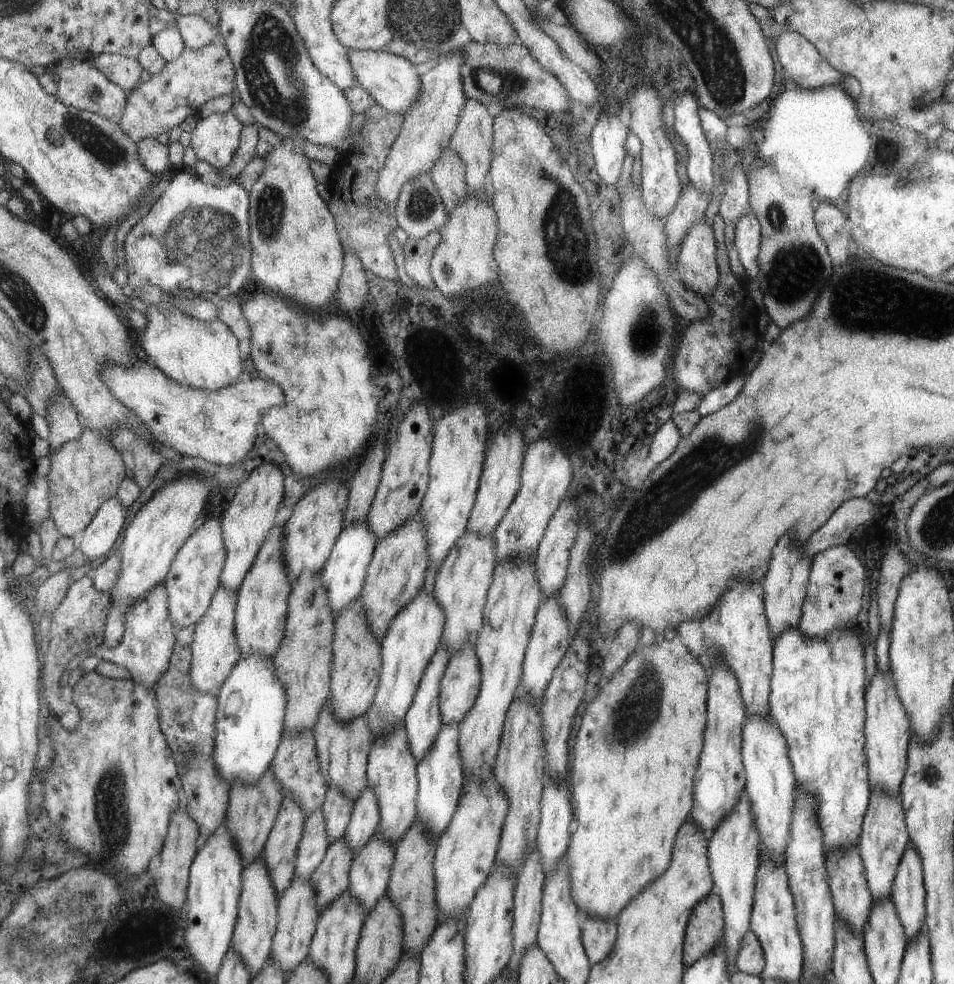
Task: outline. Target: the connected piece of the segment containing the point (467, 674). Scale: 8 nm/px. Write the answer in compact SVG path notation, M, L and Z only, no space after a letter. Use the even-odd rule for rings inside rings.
M474 645L453 652L441 680L441 720L445 724L461 725L480 698L480 690L481 664Z

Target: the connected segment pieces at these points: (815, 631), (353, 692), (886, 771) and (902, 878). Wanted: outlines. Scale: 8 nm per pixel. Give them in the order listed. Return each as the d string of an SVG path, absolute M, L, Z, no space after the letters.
M847 545L827 548L812 557L809 586L801 612L800 632L810 638L826 638L832 630L842 630L860 614L866 570Z
M360 598L338 611L337 638L334 639L333 684L330 709L340 721L363 716L373 706L381 676L381 644L370 632L365 609Z
M877 670L870 681L870 692L866 692L865 737L866 756L870 756L870 786L884 793L899 795L908 767L909 743L913 733L909 715L890 672Z
M909 845L896 868L890 898L897 906L898 916L910 940L916 936L925 918L927 892L923 882L923 864L920 854Z

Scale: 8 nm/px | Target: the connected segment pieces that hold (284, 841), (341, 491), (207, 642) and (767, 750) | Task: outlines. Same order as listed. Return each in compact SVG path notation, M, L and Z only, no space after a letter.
M284 795L280 815L277 817L262 858L280 898L296 878L297 850L304 834L306 814L290 798Z
M322 484L314 490L310 490L296 506L294 506L294 514L285 524L284 530L286 538L286 546L284 547L284 556L286 560L286 568L292 572L296 578L303 571L310 573L320 573L326 565L329 556L332 554L333 548L340 532L342 530L342 518L348 506L349 488L344 488L340 484Z
M221 586L214 597L212 607L205 618L197 623L192 643L193 671L192 680L194 688L204 694L219 696L222 688L233 674L238 663L243 659L242 650L238 644L237 634L237 608L239 605L239 592L232 592L226 586Z
M747 716L742 730L741 756L744 758L745 775L748 777L745 793L753 805L753 816L761 834L762 851L783 854L790 840L790 824L793 824L799 786L789 759L788 741L770 716Z

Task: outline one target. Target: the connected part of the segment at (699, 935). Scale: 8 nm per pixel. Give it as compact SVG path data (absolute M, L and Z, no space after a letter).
M715 890L700 898L694 906L686 928L686 968L696 963L702 956L712 952L714 946L725 936L725 913Z

